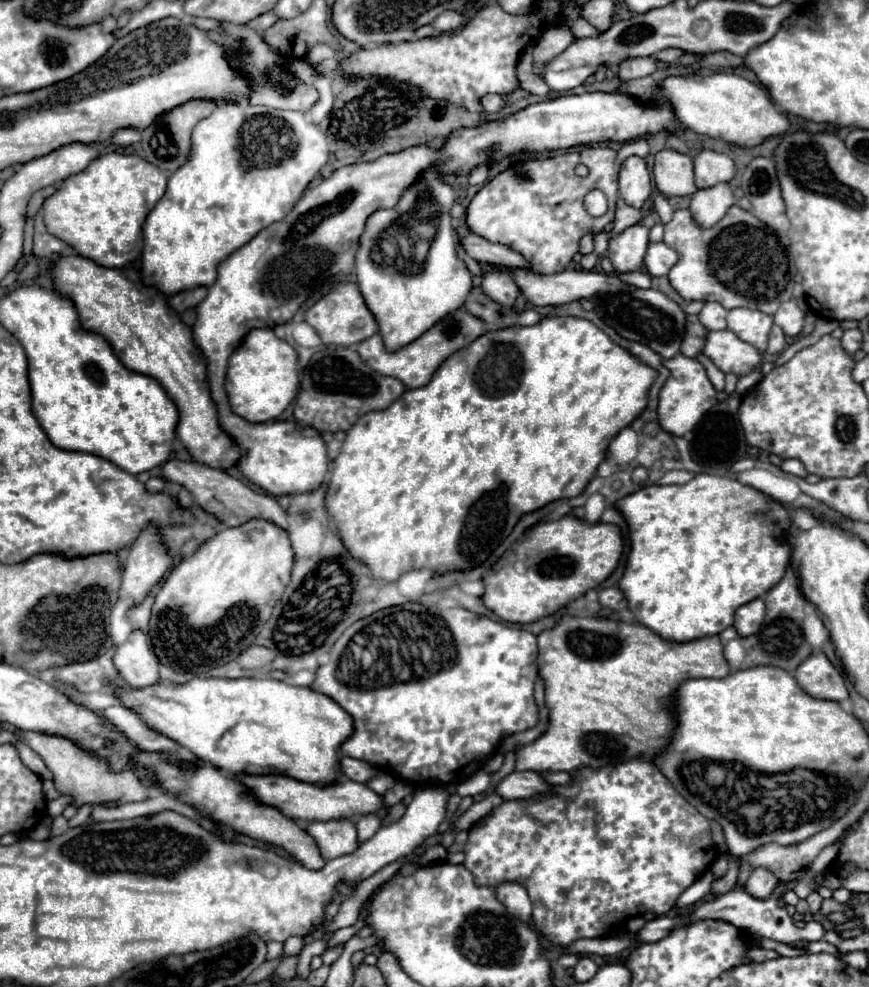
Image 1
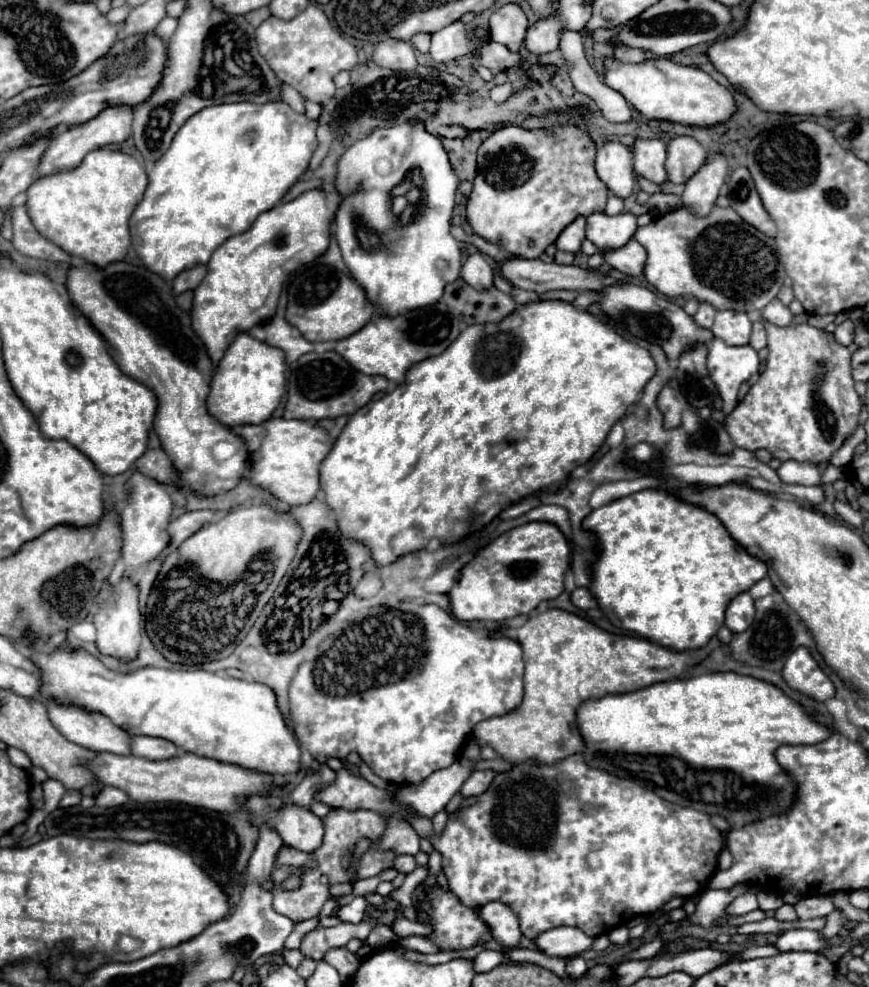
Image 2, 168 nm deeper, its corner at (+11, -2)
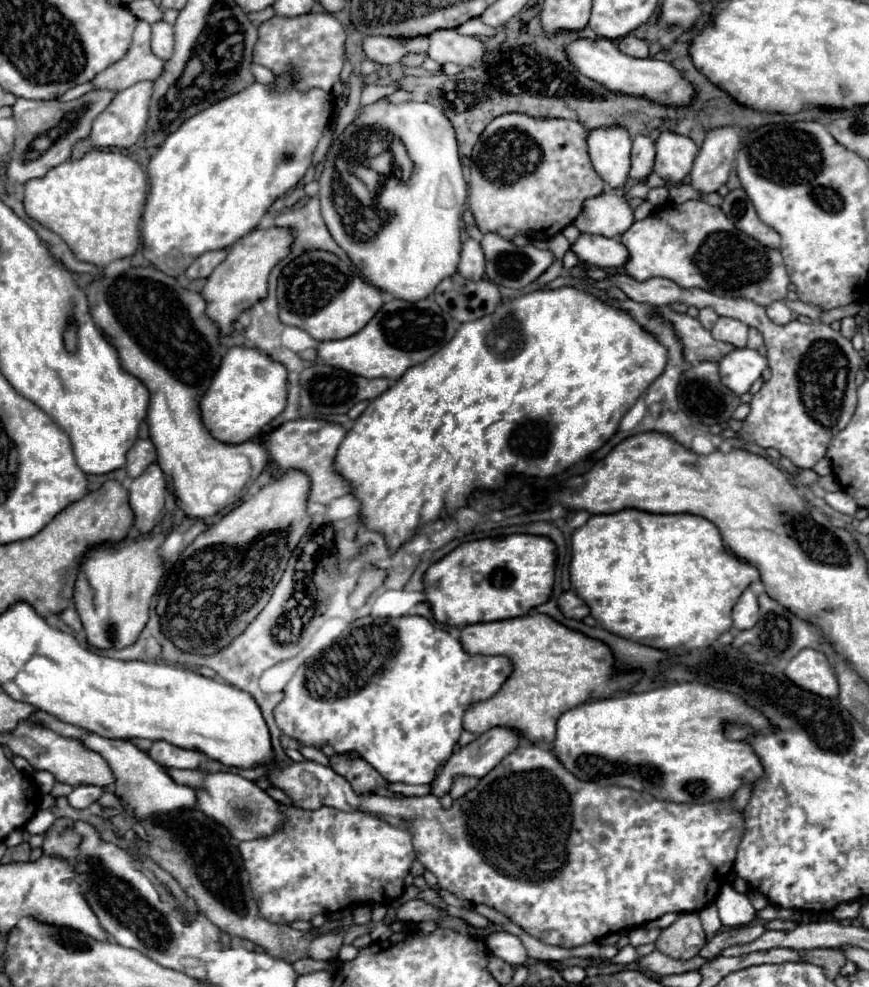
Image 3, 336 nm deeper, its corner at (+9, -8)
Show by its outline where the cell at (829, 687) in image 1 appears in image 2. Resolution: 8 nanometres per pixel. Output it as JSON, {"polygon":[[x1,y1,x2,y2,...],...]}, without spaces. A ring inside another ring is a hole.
{"polygon":[[797,648,783,666,783,680,797,692,817,700,825,702,835,698,833,682,827,678,827,674,819,668,819,664,813,660,807,648]]}

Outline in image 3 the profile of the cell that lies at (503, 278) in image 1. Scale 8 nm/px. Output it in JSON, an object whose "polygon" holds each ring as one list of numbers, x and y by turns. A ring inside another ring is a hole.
{"polygon":[[467,238,461,248,461,260,457,266,457,272,469,280,479,280,485,274,485,260,483,250,477,240]]}

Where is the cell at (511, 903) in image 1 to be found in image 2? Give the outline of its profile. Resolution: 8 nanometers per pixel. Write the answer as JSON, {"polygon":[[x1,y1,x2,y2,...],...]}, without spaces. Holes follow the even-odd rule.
{"polygon":[[495,900,495,902,481,906,481,918,489,924,493,940,497,940,505,946,517,946,517,942,521,938,519,918,507,904]]}

